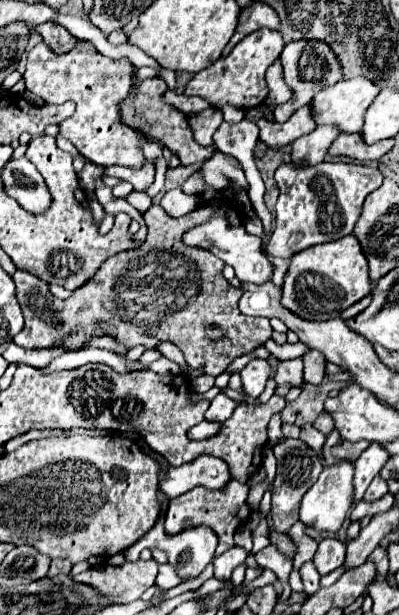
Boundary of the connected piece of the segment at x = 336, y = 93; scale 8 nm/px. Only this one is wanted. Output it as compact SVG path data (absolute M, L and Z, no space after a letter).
M354 77L354 79L342 79L332 87L324 87L320 93L316 93L316 99L312 99L312 113L318 125L338 125L346 133L356 133L364 125L364 115L368 107L374 103L376 95L380 93L380 87L370 81L368 77Z

